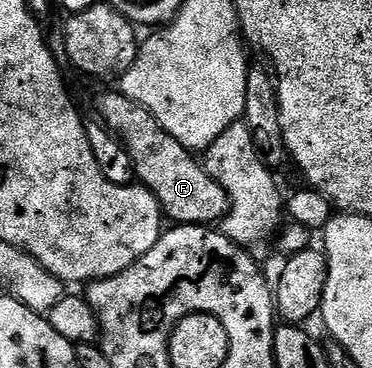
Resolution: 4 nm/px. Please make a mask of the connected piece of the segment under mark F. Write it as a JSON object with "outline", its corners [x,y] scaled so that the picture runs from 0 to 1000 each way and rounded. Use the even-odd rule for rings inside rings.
{"outline":[[[309,253],[269,261],[253,280],[253,302],[274,321],[277,340],[339,397],[339,421],[371,473],[368,495],[425,538],[438,587],[460,609],[503,617],[586,611],[616,579],[624,565],[618,527],[554,467],[535,435],[532,443],[522,435],[530,429],[505,402],[438,351],[398,296],[333,255]]]}

